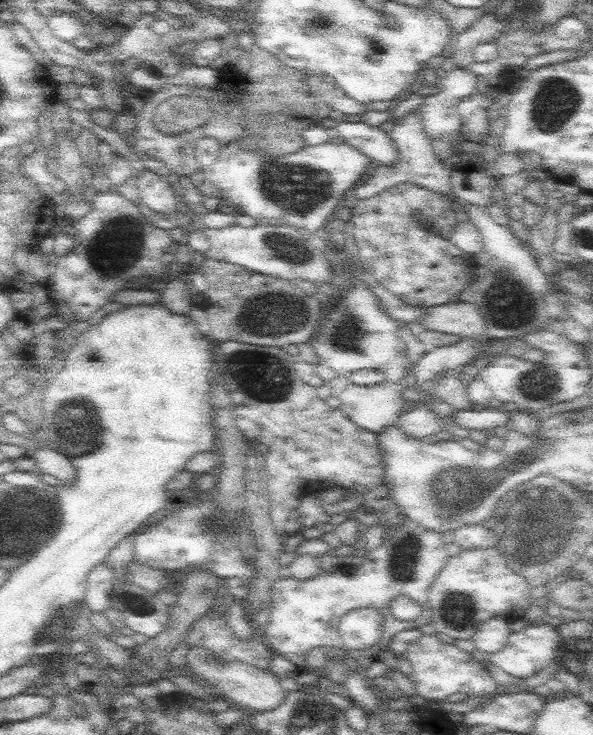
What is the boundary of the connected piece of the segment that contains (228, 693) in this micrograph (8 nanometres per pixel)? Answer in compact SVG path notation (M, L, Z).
M204 646L190 647L187 653L187 667L192 674L200 676L216 687L233 705L254 713L278 708L289 694L280 684L281 677L270 668L262 670L242 661L222 662Z

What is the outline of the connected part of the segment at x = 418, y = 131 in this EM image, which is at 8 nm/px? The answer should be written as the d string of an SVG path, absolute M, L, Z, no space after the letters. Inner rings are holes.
M416 109L396 123L394 129L390 132L390 136L393 138L394 144L396 144L398 159L396 159L393 165L376 164L370 170L366 182L352 188L351 194L353 196L359 199L370 198L396 184L408 182L442 193L442 195L448 195L454 202L457 202L457 200L460 202L458 196L456 196L456 192L452 190L452 182L450 182L452 170L447 169L443 160L440 160L436 156L432 142L428 138L426 130L424 130L424 122L422 122L420 116Z

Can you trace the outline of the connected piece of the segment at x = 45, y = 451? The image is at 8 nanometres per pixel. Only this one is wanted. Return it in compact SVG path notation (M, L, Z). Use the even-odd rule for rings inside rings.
M38 448L32 458L36 461L36 469L54 478L58 484L67 486L75 480L73 463L62 452L52 448Z

